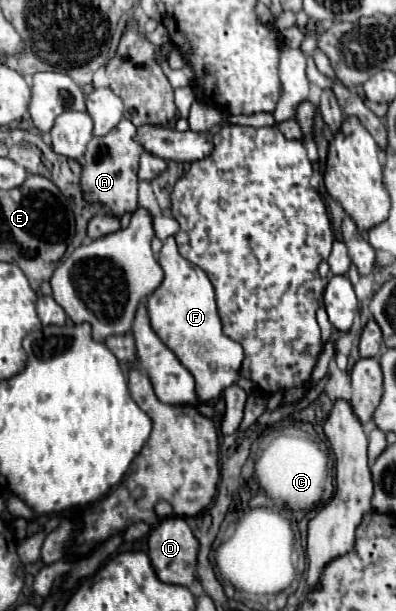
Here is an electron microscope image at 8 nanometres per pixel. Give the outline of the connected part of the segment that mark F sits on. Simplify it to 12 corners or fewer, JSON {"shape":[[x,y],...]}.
{"shape":[[159,251],[151,327],[195,377],[197,403],[237,381],[207,273]]}

